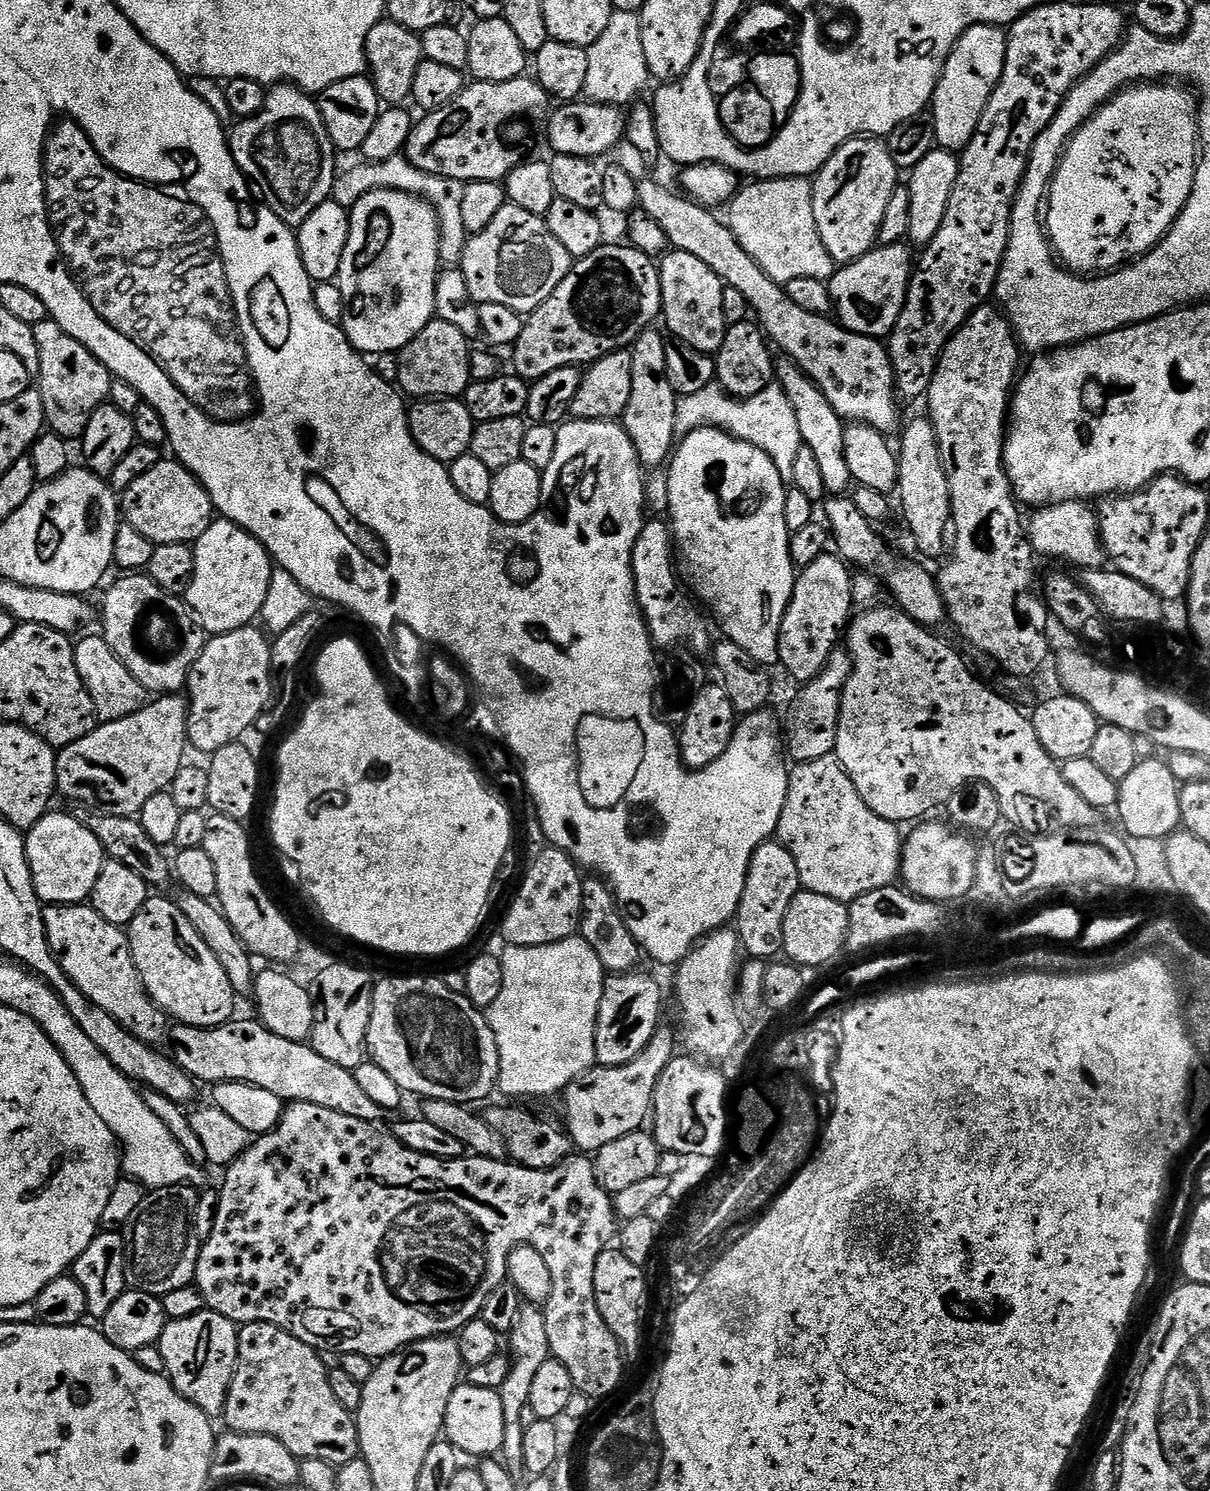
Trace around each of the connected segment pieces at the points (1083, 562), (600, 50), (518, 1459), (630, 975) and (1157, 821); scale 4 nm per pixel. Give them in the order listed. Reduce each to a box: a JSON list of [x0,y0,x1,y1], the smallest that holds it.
[[1027,500,1106,570],[583,11,652,108],[498,1303,551,1470],[594,971,664,1067],[1116,756,1181,840]]

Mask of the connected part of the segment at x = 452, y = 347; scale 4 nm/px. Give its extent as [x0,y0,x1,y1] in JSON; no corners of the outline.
[398,318,472,398]

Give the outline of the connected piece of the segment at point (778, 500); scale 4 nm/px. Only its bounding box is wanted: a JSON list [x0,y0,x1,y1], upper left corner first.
[666,426,798,665]

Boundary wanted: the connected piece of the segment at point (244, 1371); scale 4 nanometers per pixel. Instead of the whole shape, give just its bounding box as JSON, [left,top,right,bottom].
[222,1324,361,1466]

